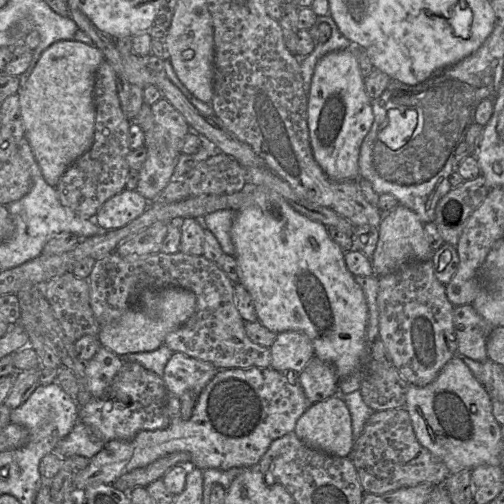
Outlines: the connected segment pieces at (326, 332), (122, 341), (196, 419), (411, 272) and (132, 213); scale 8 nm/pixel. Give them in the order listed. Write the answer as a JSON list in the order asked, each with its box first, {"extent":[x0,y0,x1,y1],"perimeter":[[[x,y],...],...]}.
[{"extent":[231,182,369,379],"perimeter":[[[247,182],[241,191],[246,194],[246,206],[237,211],[231,228],[231,238],[235,247],[234,257],[238,265],[239,283],[245,287],[251,295],[258,321],[268,330],[276,334],[284,331],[303,332],[309,337],[313,345],[314,356],[331,364],[340,379],[350,376],[354,371],[361,369],[363,364],[369,359],[369,349],[367,346],[367,323],[369,311],[362,288],[355,281],[354,275],[346,266],[345,253],[329,236],[328,229],[324,224],[299,213],[276,192],[273,192],[266,187],[252,185]]]},{"extent":[97,287,196,357],"perimeter":[[[180,287],[147,289],[141,294],[141,306],[128,309],[113,322],[100,327],[97,335],[101,346],[119,357],[128,353],[148,352],[164,344],[168,333],[177,330],[193,314],[196,296]]]},{"extent":[74,367,310,494],"perimeter":[[[272,367],[232,368],[219,370],[198,395],[192,415],[188,420],[179,417],[171,419],[163,429],[142,430],[132,439],[112,440],[90,459],[88,466],[75,473],[74,486],[77,494],[96,484],[113,484],[119,477],[174,452],[190,455],[190,466],[201,470],[210,468],[229,470],[231,468],[257,466],[271,443],[287,433],[294,432],[299,417],[310,406],[299,382],[299,373],[277,371]]]},{"extent":[377,260,458,386],"perimeter":[[[432,260],[409,262],[393,273],[379,276],[377,304],[379,339],[408,384],[426,386],[458,355],[454,306],[447,298],[445,286],[435,276]]]},{"extent":[95,189,149,231],"perimeter":[[[124,189],[100,207],[95,223],[107,231],[120,229],[138,218],[149,204],[136,190]]]}]

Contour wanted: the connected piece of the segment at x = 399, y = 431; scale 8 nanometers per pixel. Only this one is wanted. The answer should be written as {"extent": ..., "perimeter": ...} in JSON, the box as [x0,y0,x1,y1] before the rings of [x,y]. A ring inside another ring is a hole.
{"extent":[350,407,450,495],"perimeter":[[[404,407],[375,411],[354,441],[350,459],[364,493],[375,495],[420,484],[442,485],[450,474],[447,466],[418,442]]]}

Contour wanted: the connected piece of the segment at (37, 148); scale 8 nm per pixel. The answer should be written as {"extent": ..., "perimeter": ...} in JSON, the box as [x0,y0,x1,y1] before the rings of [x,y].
{"extent":[20,40,104,187],"perimeter":[[[60,40],[41,54],[26,82],[20,85],[20,112],[26,138],[44,180],[56,187],[61,176],[94,141],[94,85],[96,71],[104,60],[94,45]]]}

